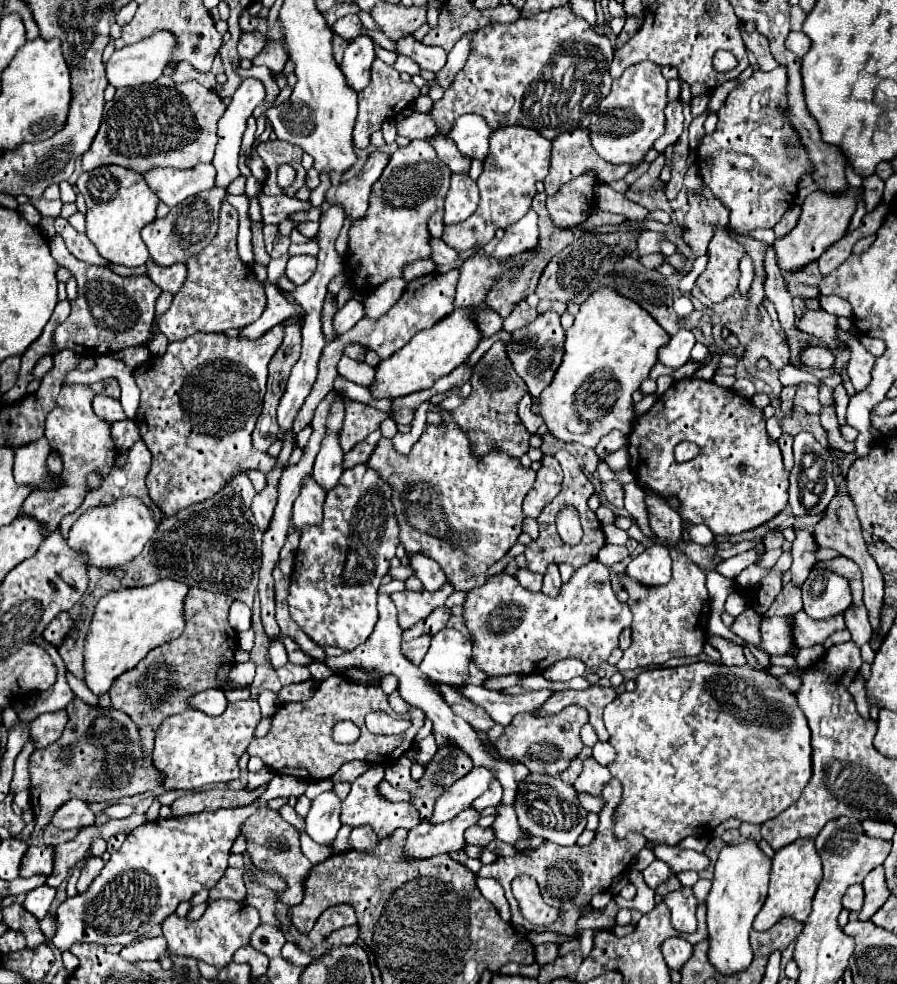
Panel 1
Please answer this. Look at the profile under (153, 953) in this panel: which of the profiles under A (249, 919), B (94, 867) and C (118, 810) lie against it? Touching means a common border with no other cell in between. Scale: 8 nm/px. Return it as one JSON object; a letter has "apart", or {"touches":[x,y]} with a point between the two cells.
{"A":{"touches":[166,944]},"B":"apart","C":"apart"}

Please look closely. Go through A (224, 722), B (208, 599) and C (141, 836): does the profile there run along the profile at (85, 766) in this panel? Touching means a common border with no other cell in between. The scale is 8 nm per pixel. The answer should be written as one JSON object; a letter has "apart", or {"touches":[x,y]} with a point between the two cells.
{"A":{"touches":[159,769]},"B":{"touches":[127,715]},"C":"apart"}

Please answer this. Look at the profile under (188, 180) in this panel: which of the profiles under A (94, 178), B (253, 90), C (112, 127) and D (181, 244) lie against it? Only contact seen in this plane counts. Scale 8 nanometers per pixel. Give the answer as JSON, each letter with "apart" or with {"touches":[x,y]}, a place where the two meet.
{"A":{"touches":[151,188]},"B":{"touches":[215,174]},"C":{"touches":[177,168]},"D":{"touches":[192,195]}}

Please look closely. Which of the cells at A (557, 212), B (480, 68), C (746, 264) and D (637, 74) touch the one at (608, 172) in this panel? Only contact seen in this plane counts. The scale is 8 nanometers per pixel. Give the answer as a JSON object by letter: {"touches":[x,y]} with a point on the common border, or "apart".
{"A":{"touches":[574,179]},"B":{"touches":[568,131]},"C":"apart","D":{"touches":[601,156]}}

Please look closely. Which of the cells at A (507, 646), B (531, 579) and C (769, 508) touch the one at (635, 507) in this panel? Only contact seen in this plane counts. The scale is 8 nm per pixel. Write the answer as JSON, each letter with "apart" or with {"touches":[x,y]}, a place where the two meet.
{"A":"apart","B":"apart","C":{"touches":[639,485]}}

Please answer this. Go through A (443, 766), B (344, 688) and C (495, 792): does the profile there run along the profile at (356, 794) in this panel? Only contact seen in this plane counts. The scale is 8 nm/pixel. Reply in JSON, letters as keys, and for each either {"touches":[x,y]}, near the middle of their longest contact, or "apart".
{"A":{"touches":[416,809]},"B":{"touches":[377,765]},"C":"apart"}

